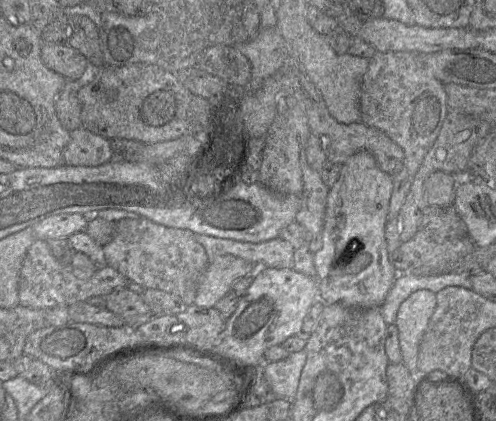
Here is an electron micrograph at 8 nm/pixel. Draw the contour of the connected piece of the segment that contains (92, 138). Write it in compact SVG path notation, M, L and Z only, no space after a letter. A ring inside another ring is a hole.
M83 126L70 133L70 141L63 152L65 164L98 166L113 159L114 152L110 139L95 134Z

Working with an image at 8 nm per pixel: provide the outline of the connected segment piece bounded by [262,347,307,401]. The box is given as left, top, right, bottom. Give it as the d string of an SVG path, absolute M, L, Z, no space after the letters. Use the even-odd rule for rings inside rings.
M305 347L299 352L291 353L283 360L263 363L264 378L276 398L293 401L306 359Z

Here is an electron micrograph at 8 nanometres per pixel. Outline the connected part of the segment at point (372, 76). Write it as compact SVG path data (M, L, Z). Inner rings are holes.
M377 51L360 86L361 122L380 129L398 144L405 154L404 166L392 176L393 191L389 219L397 218L411 189L411 185L426 154L435 143L443 122L449 113L445 85L422 64L422 52Z

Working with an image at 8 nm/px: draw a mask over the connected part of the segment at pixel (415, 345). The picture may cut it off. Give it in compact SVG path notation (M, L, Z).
M431 290L412 293L399 307L397 326L402 363L418 375L417 361L421 341L437 307L437 295Z

